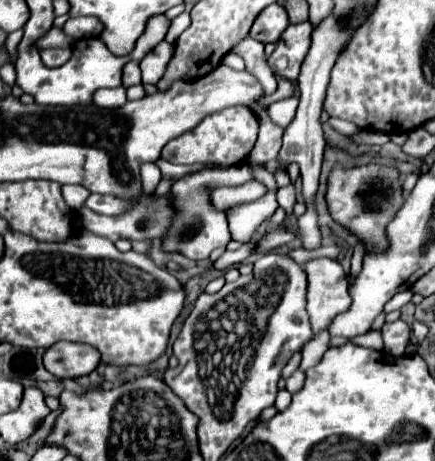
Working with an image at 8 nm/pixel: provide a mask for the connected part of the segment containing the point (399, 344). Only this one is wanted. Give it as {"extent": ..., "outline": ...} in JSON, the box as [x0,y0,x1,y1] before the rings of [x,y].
{"extent":[383,319,411,357],"outline":[[[397,319],[393,323],[383,325],[383,341],[385,341],[385,351],[393,357],[399,357],[405,353],[411,329],[403,319]]]}

